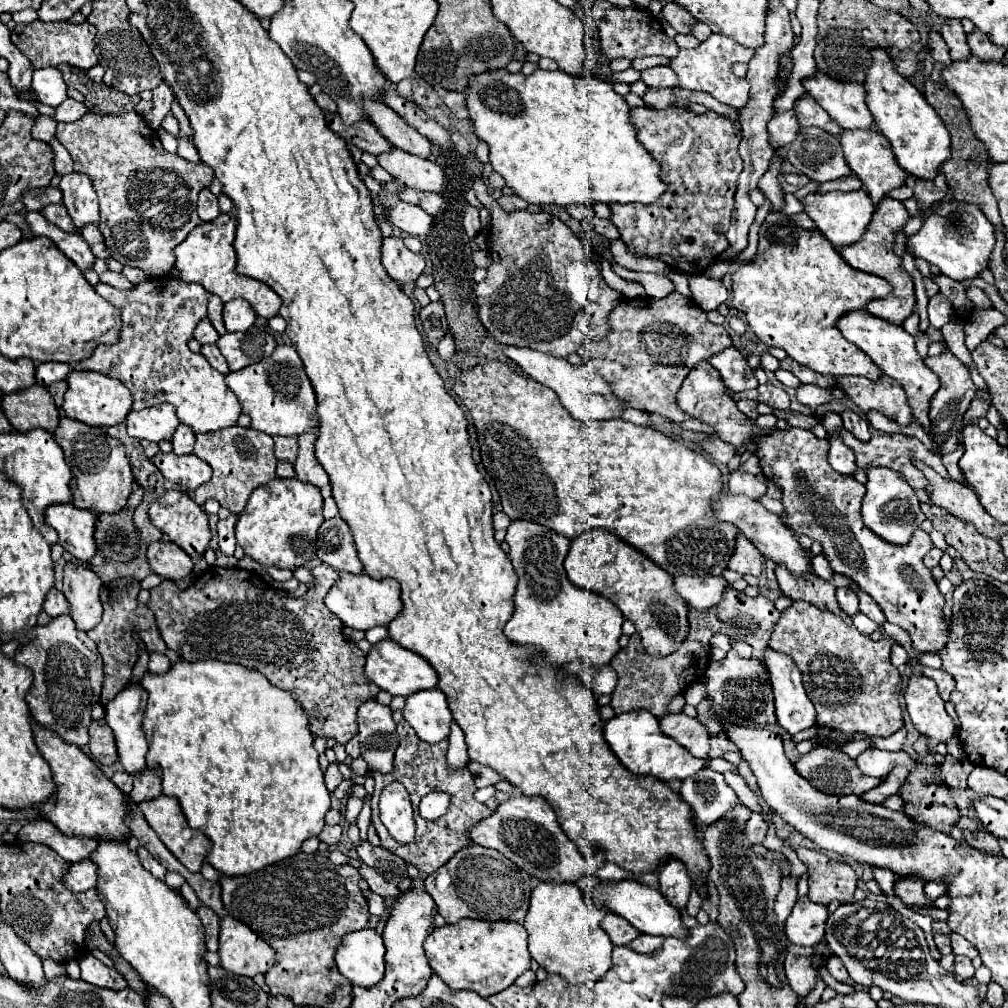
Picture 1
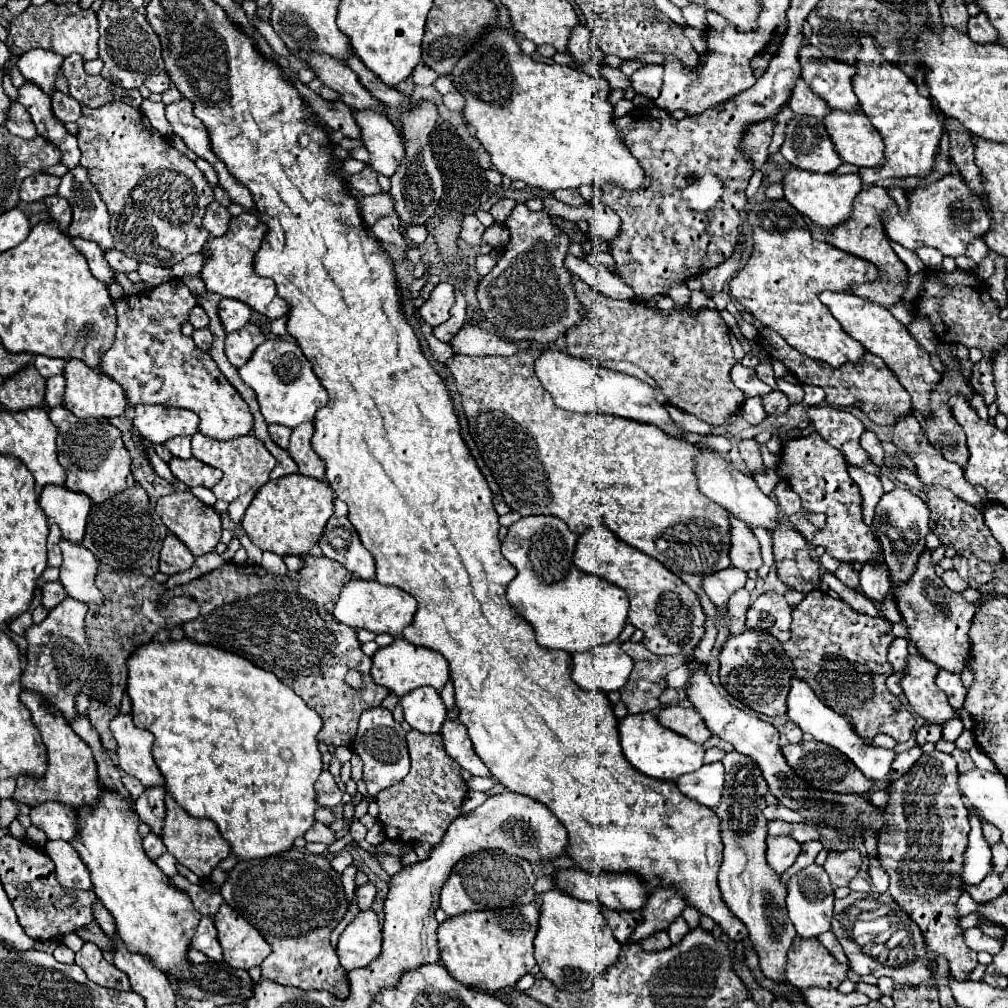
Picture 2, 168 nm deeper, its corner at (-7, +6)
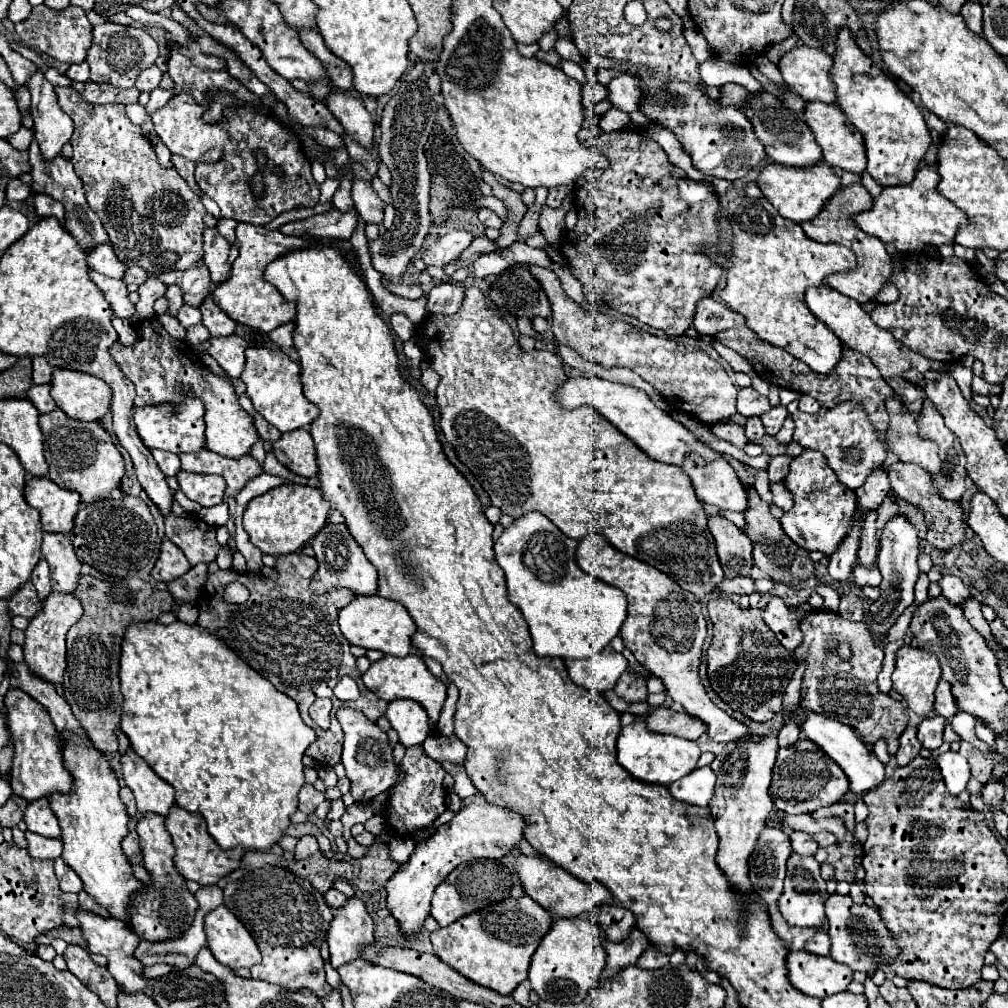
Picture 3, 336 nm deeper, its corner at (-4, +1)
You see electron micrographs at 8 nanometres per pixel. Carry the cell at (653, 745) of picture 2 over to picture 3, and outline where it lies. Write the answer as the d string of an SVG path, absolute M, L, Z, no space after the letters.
M637 719L635 723L621 729L617 739L617 761L635 777L645 783L657 783L657 785L671 785L673 781L689 775L699 759L701 751L697 743L675 737L675 735L661 735L647 729L643 719Z

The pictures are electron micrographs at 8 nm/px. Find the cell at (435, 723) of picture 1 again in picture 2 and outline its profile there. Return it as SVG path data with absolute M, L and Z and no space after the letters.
M416 688L400 698L400 706L404 712L404 720L422 734L436 734L440 732L446 720L446 706L440 694L430 688Z

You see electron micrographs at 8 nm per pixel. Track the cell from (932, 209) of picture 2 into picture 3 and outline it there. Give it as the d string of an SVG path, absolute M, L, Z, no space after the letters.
M921 167L909 185L887 187L873 201L873 209L853 217L853 221L869 235L881 239L883 243L895 243L899 253L923 251L923 247L941 247L953 243L953 237L961 225L967 223L967 215L959 211L949 199L941 197L937 191L941 177L929 167Z

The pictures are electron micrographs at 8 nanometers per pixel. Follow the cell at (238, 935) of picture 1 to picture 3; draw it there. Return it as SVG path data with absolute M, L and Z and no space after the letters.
M219 905L205 915L205 933L207 945L215 959L233 971L261 963L261 951L257 943L225 905Z

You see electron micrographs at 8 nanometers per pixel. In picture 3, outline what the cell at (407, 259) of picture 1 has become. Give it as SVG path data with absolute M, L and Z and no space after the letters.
M361 179L353 181L351 197L365 223L375 223L379 227L383 225L383 201L379 199L379 195L373 191L369 183Z

